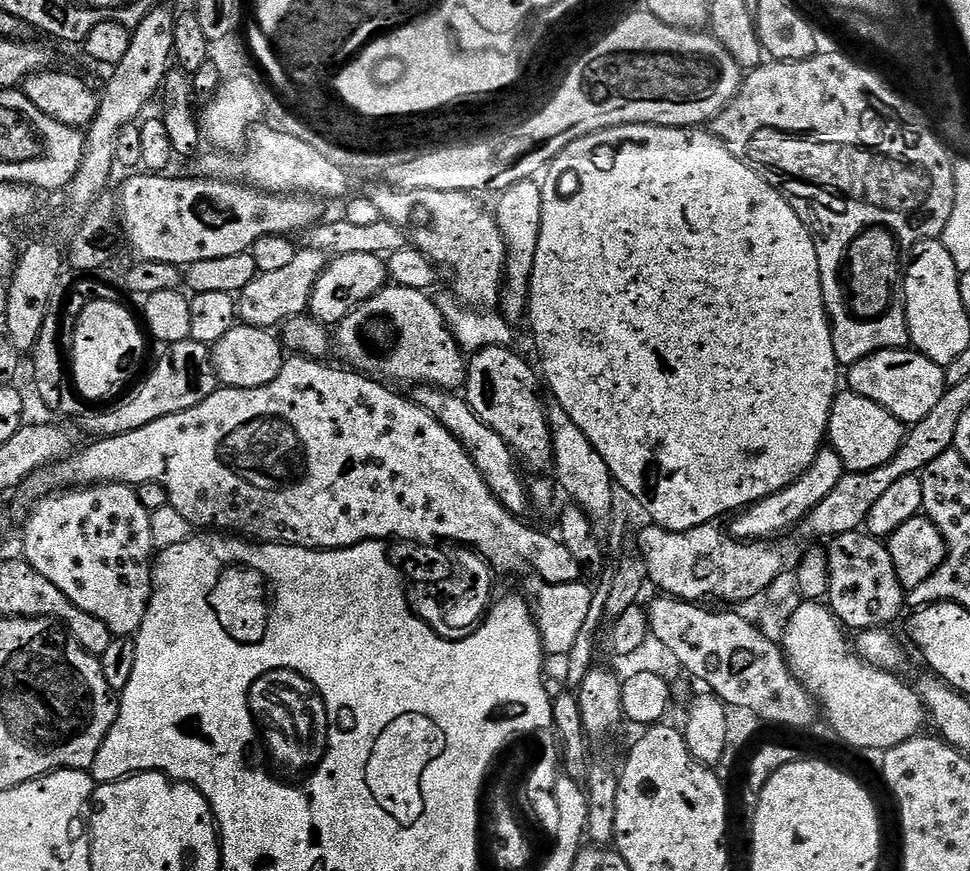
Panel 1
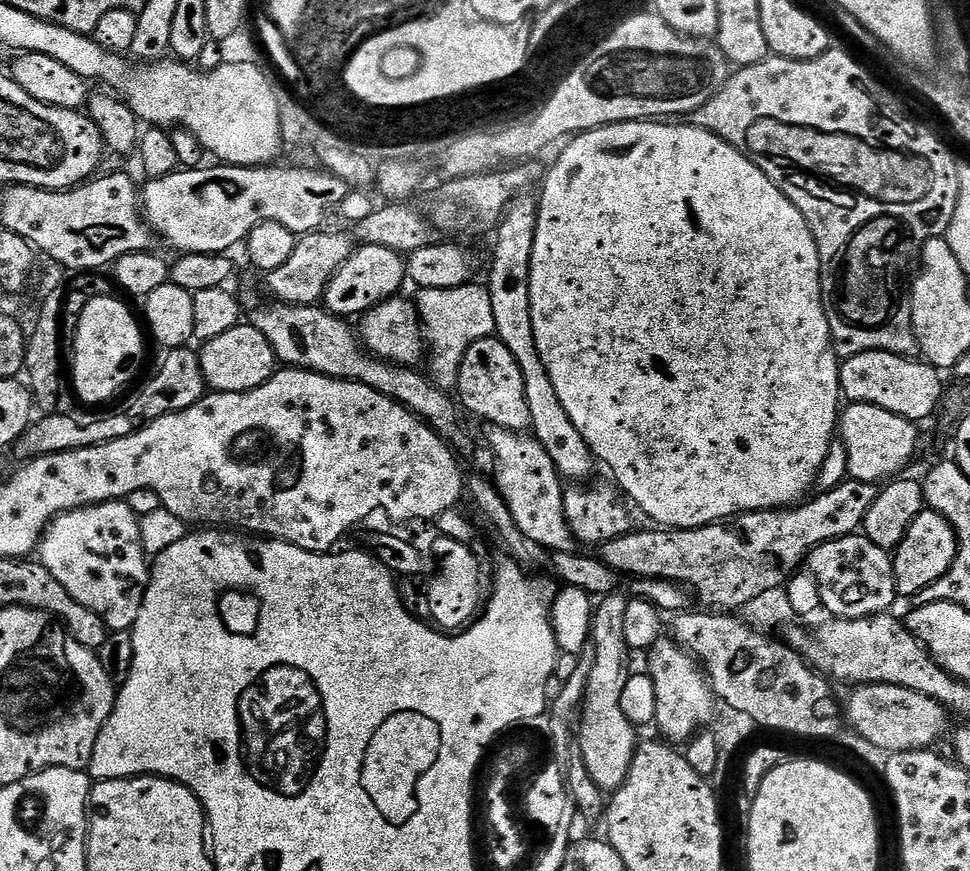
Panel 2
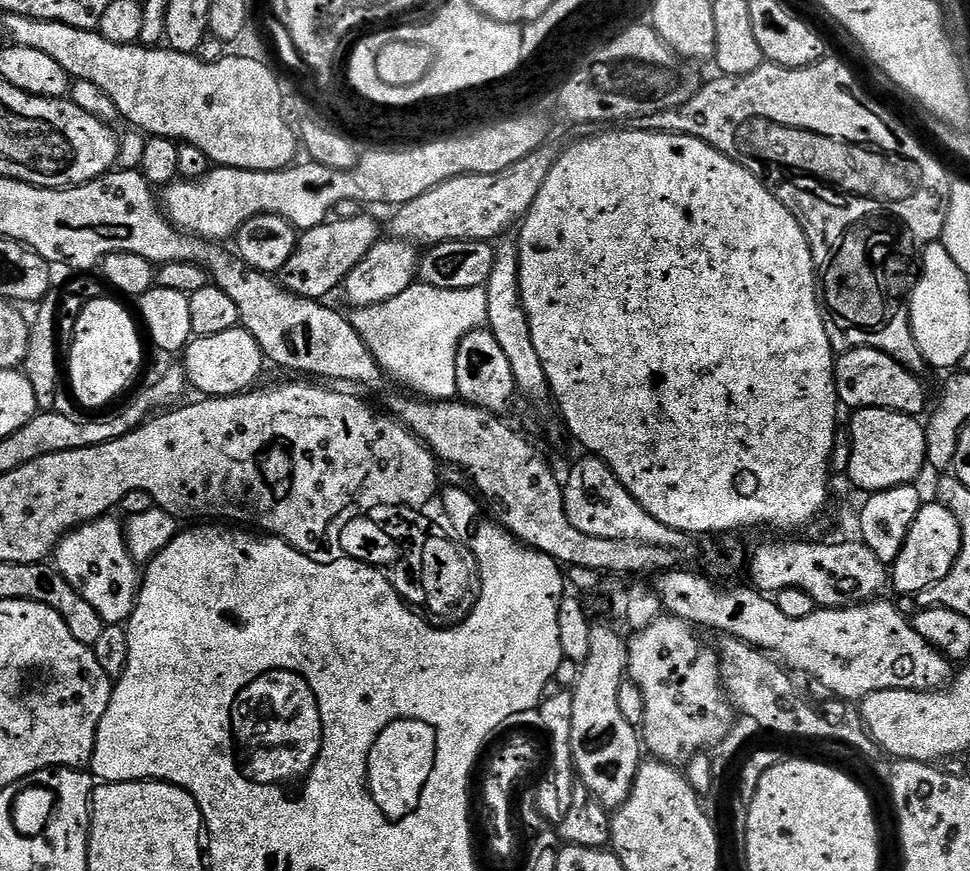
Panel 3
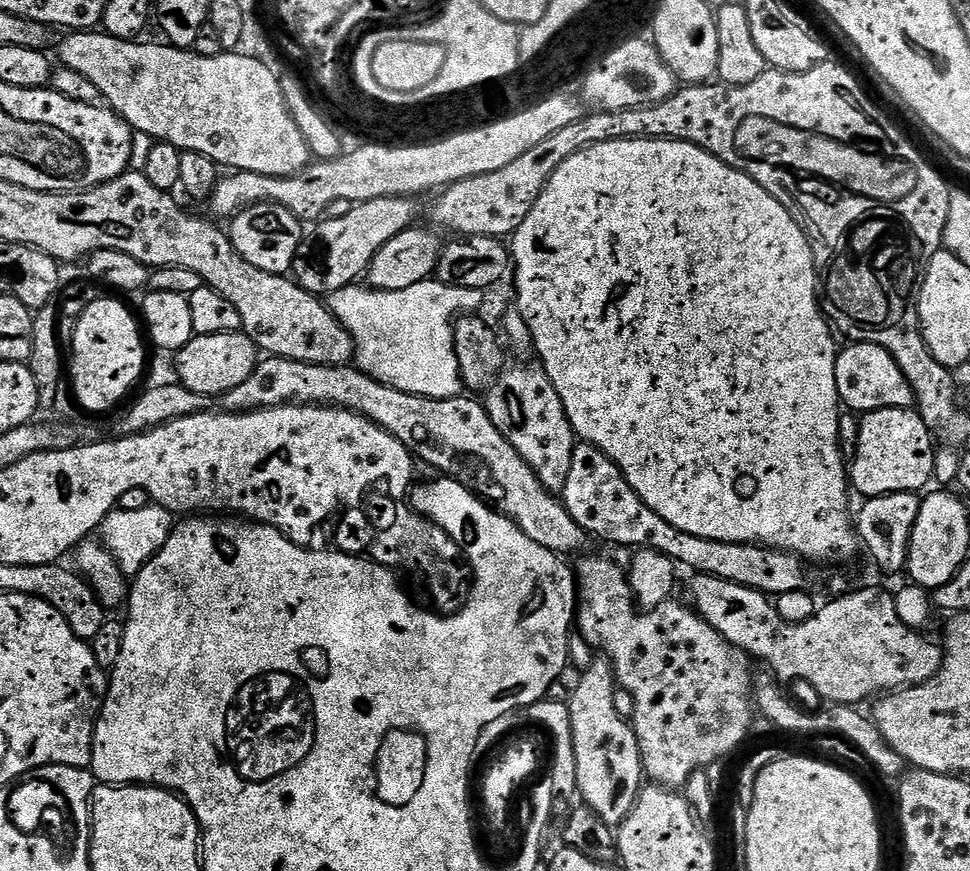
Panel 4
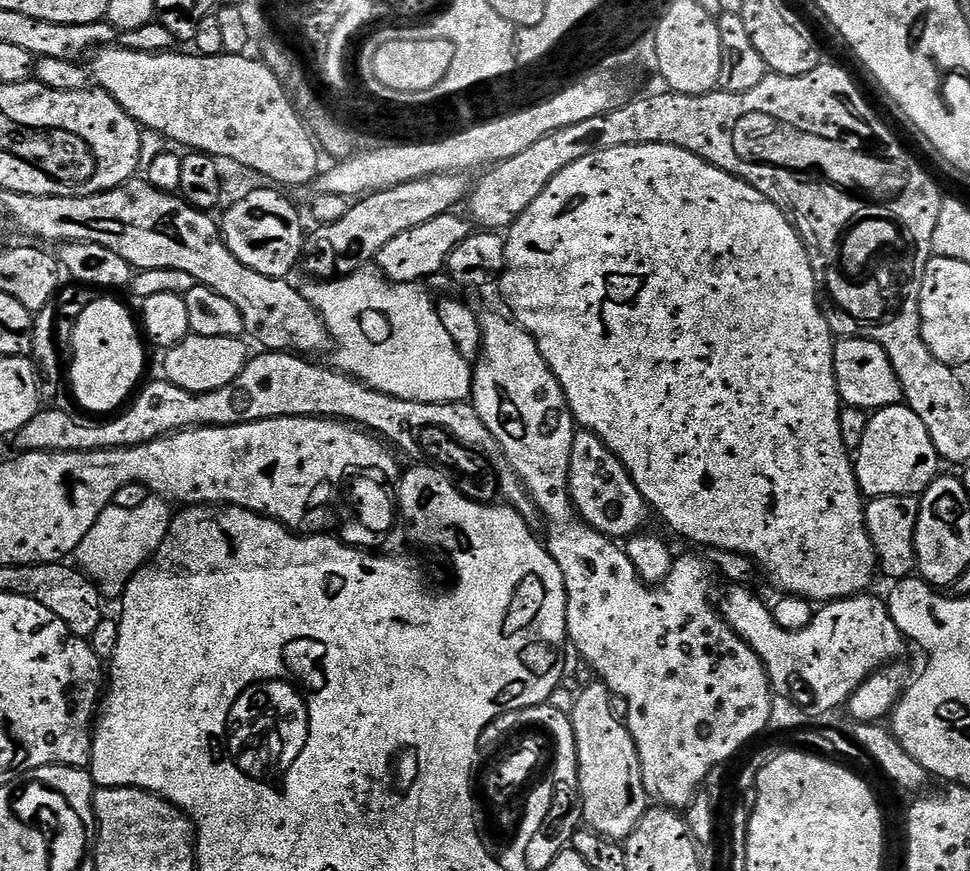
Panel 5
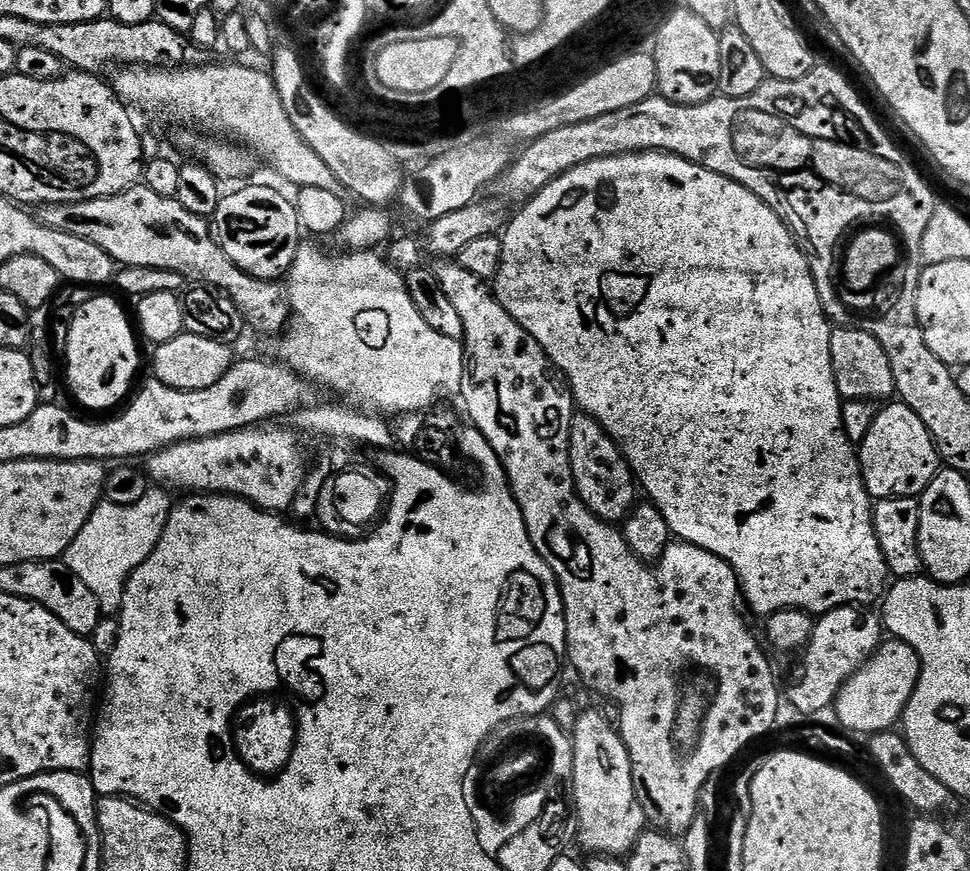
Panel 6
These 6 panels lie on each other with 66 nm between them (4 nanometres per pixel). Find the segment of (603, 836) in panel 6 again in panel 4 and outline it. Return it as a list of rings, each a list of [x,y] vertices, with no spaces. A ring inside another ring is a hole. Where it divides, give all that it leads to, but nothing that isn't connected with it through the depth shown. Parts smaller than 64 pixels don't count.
[[[596,658],[589,669],[579,673],[578,679],[580,681],[576,688],[574,684],[571,689],[567,703],[574,742],[576,790],[579,799],[592,808],[598,818],[619,826],[635,810],[645,779],[638,738],[631,723],[614,710],[614,694],[618,685],[611,660]]]

